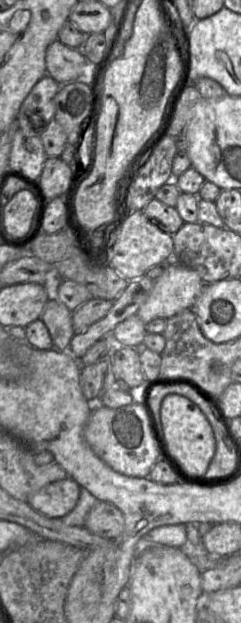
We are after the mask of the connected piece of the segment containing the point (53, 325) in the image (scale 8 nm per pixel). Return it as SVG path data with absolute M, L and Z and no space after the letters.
M50 298L40 316L53 341L53 349L68 351L69 344L76 334L72 323L72 312L56 298Z

